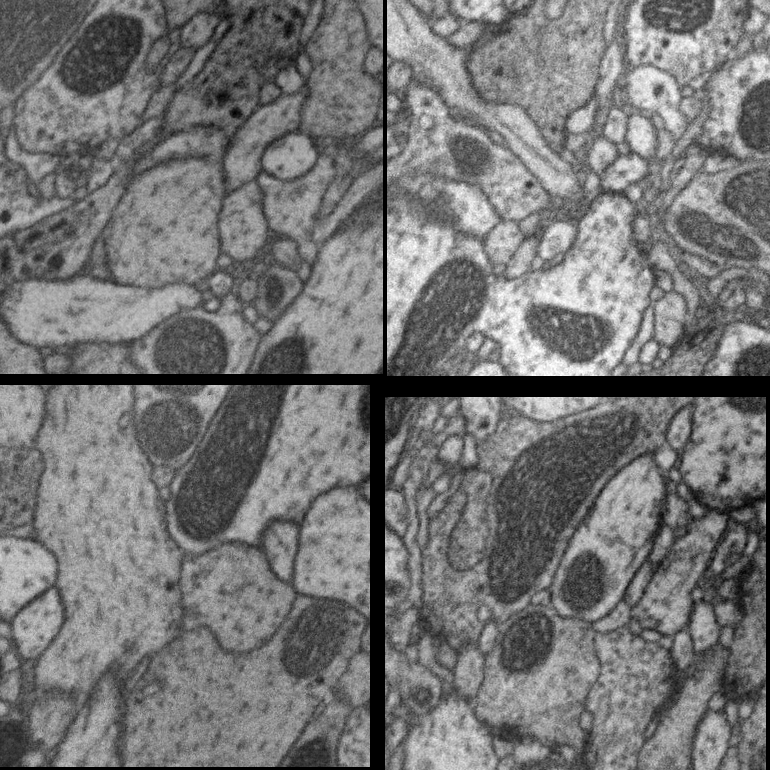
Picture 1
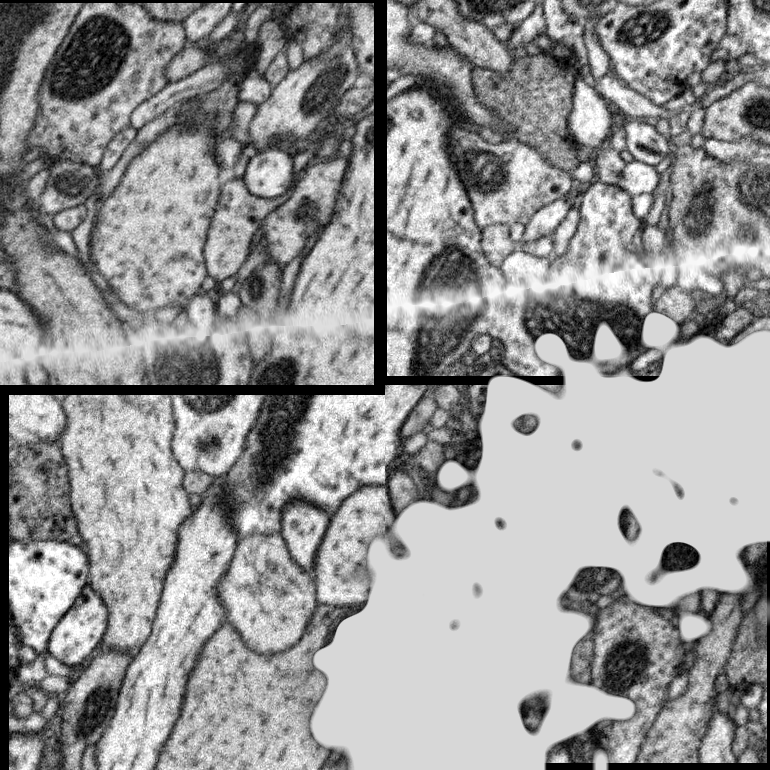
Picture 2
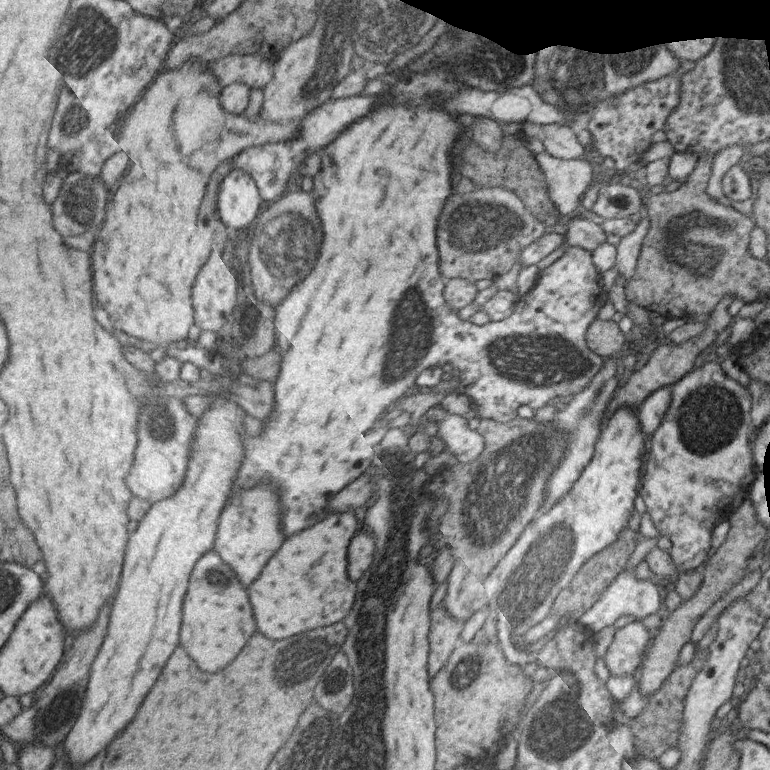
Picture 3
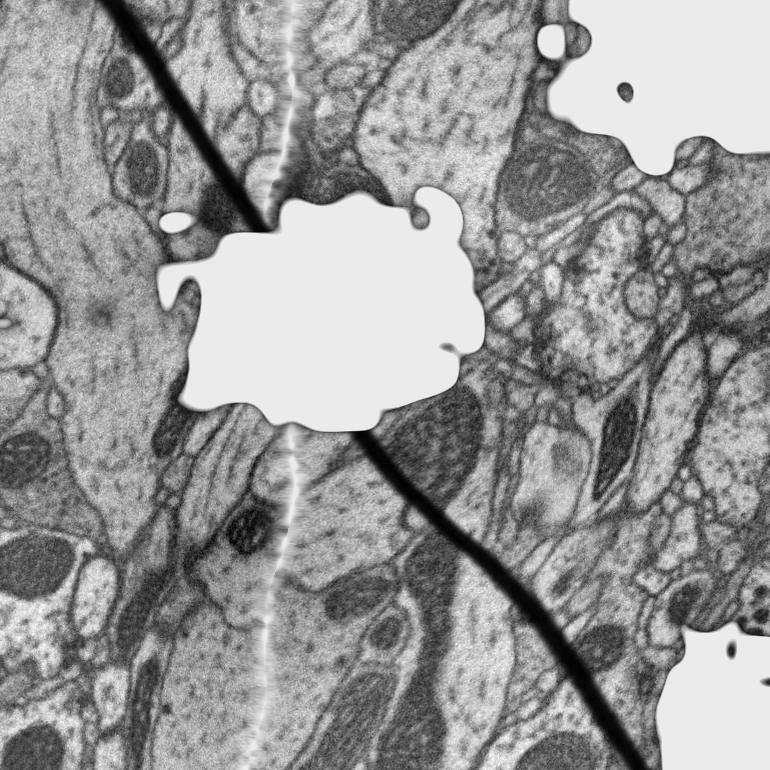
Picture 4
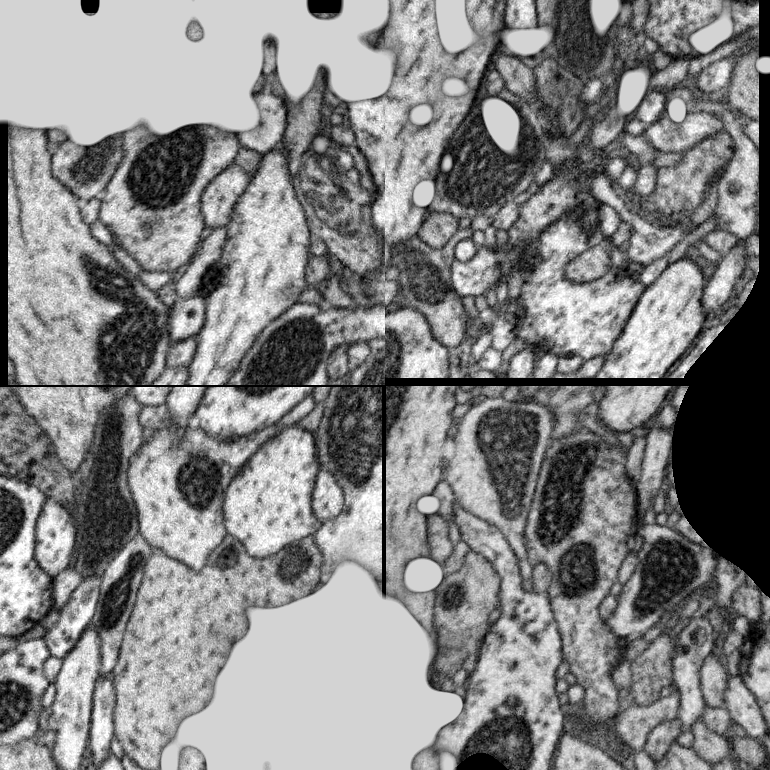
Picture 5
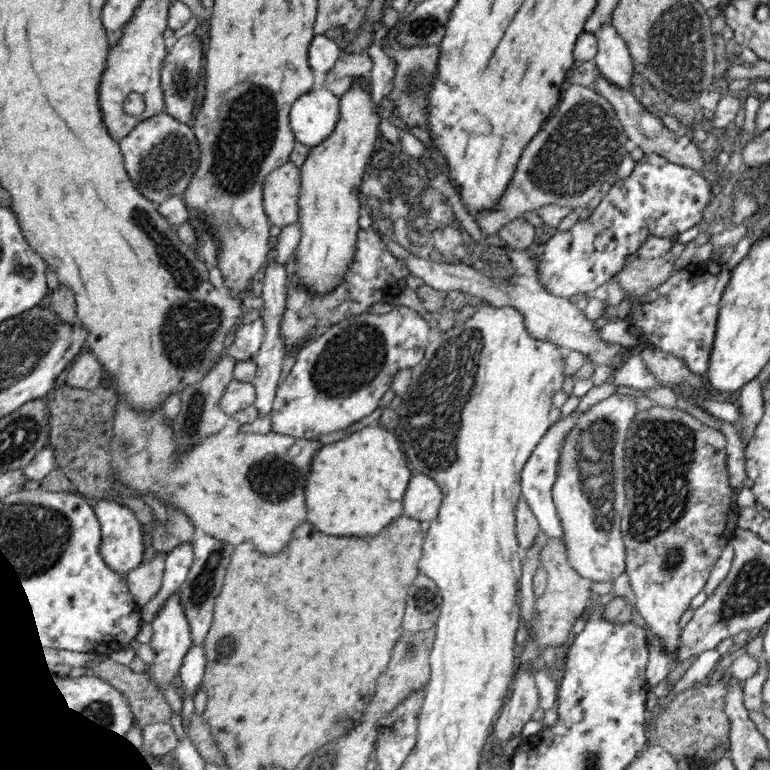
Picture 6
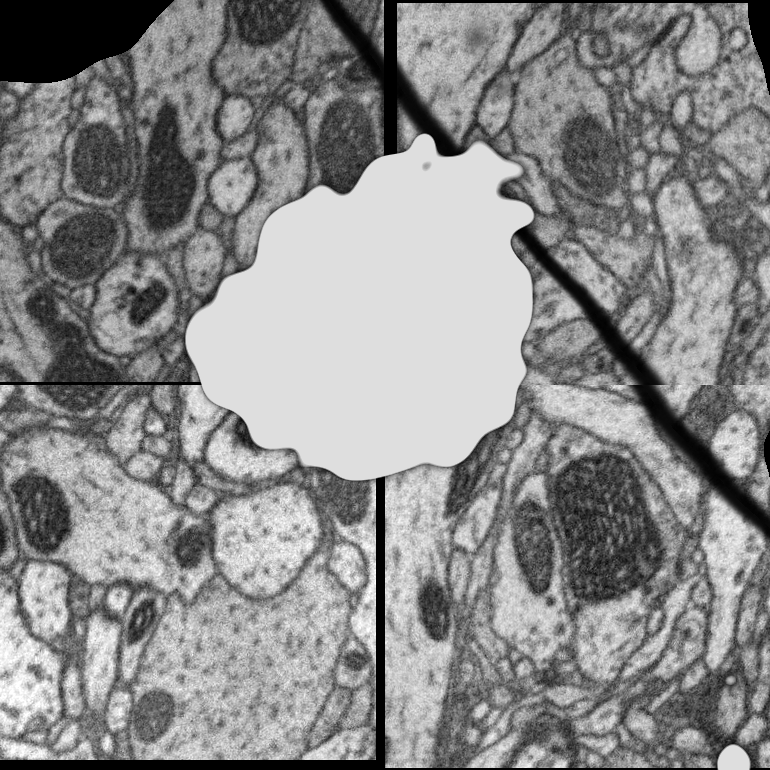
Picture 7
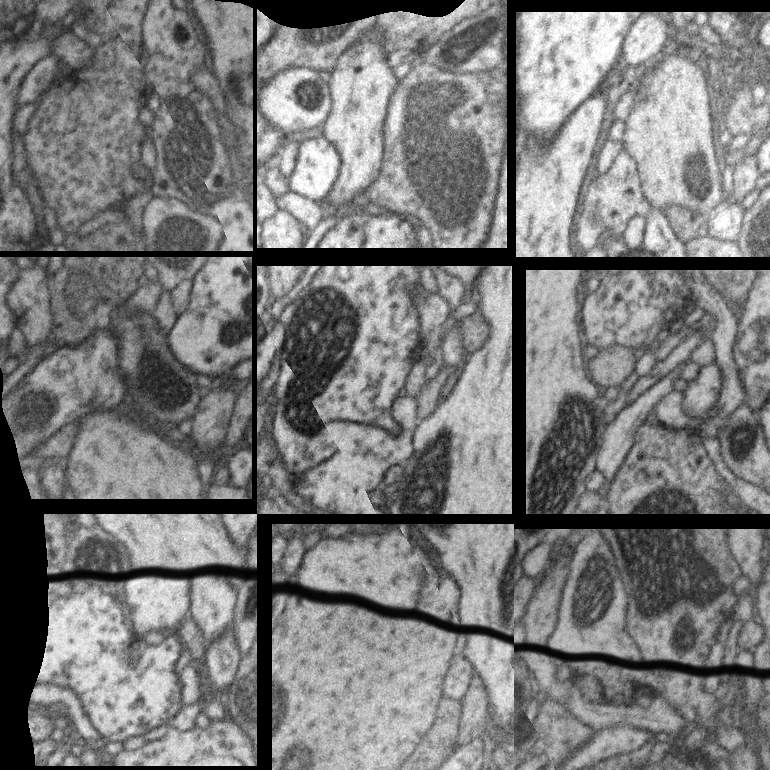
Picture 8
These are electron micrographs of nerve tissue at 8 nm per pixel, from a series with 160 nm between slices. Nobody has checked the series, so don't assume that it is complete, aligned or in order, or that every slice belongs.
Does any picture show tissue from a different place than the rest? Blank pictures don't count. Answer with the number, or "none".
none

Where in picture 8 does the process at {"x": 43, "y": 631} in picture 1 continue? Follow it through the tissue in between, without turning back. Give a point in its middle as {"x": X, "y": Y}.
{"x": 159, "y": 586}

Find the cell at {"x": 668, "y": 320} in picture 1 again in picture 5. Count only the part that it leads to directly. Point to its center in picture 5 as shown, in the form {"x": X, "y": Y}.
{"x": 592, "y": 264}

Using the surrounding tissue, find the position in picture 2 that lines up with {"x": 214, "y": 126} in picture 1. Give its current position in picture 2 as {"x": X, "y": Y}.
{"x": 196, "y": 142}

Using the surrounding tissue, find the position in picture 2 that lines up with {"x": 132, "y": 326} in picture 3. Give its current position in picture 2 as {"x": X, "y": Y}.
{"x": 144, "y": 291}

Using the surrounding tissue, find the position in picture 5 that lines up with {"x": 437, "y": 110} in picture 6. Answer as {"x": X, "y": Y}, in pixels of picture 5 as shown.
{"x": 381, "y": 119}

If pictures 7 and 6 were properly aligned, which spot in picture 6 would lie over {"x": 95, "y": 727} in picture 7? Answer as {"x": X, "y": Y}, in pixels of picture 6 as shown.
{"x": 179, "y": 649}

